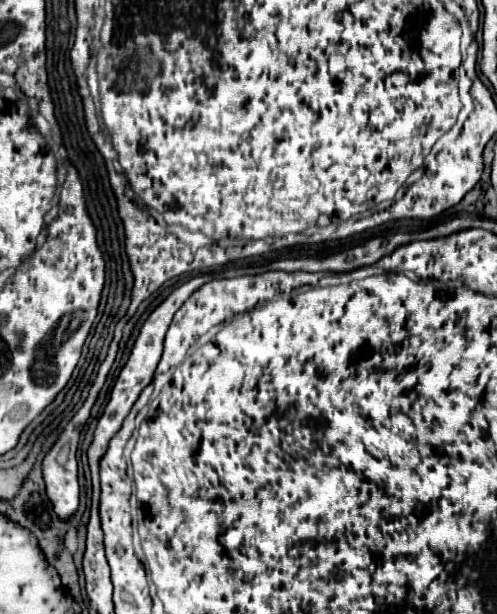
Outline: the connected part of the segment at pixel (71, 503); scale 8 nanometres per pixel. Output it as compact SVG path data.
M97 386L91 388L91 396L85 400L85 406L81 408L81 412L75 414L71 418L71 422L61 430L61 434L57 436L57 442L53 444L53 448L41 460L41 470L43 470L43 480L45 480L47 496L53 502L57 516L63 518L63 520L71 518L75 514L77 506L79 506L79 484L77 484L77 460L75 460L75 452L77 452L77 442L79 442L79 430L87 422L91 406L95 404L95 398L97 398Z

